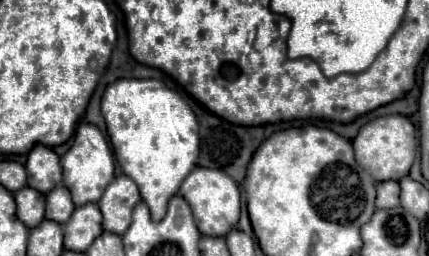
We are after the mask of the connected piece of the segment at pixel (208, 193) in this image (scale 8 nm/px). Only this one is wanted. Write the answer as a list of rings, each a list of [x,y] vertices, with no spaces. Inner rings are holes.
[[[196,167],[178,191],[190,205],[194,221],[202,235],[206,237],[224,237],[232,227],[236,227],[240,217],[240,189],[224,171]]]

